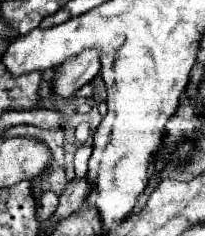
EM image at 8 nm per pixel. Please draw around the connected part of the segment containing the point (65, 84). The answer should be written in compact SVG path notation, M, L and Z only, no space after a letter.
M83 51L81 55L63 63L57 69L53 91L61 97L71 97L79 87L89 83L95 75L99 75L101 63L97 59L97 51Z

